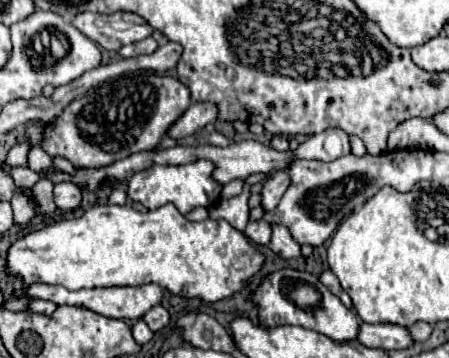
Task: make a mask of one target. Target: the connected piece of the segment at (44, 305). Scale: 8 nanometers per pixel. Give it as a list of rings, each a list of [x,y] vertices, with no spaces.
[[[34,300],[30,304],[30,312],[38,312],[38,314],[52,314],[58,306],[54,302],[48,302],[48,300]]]

